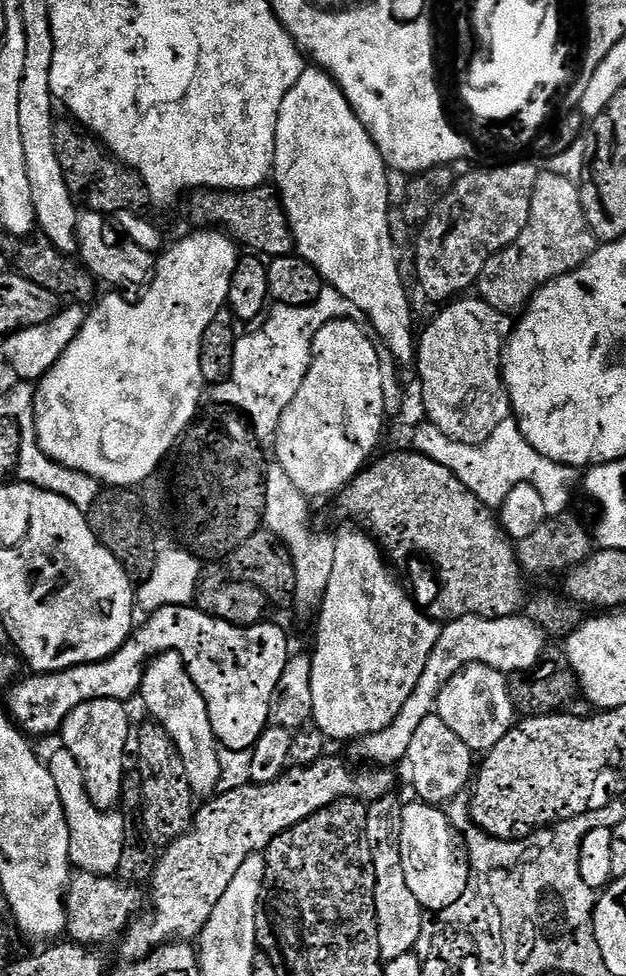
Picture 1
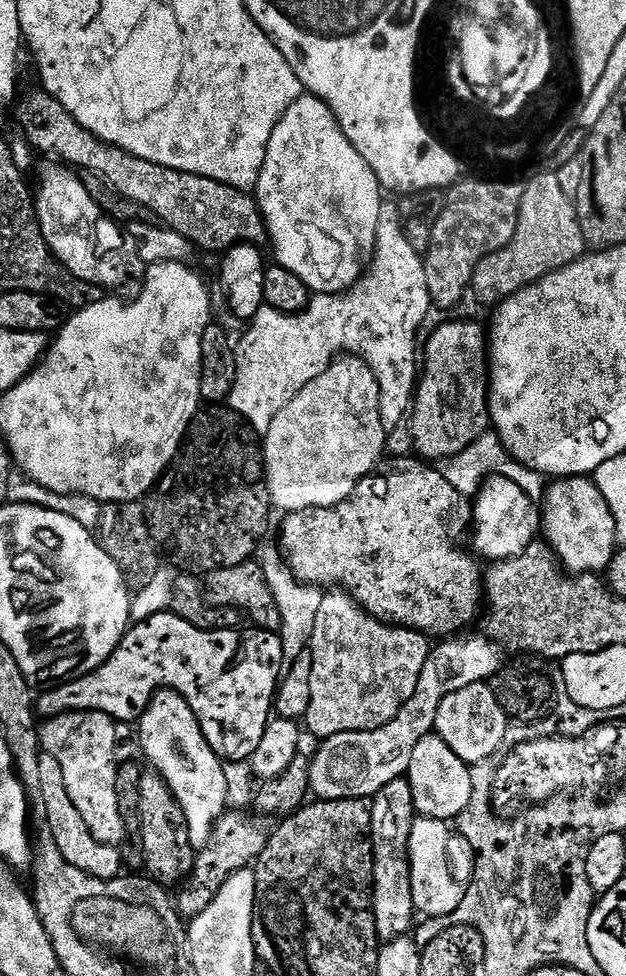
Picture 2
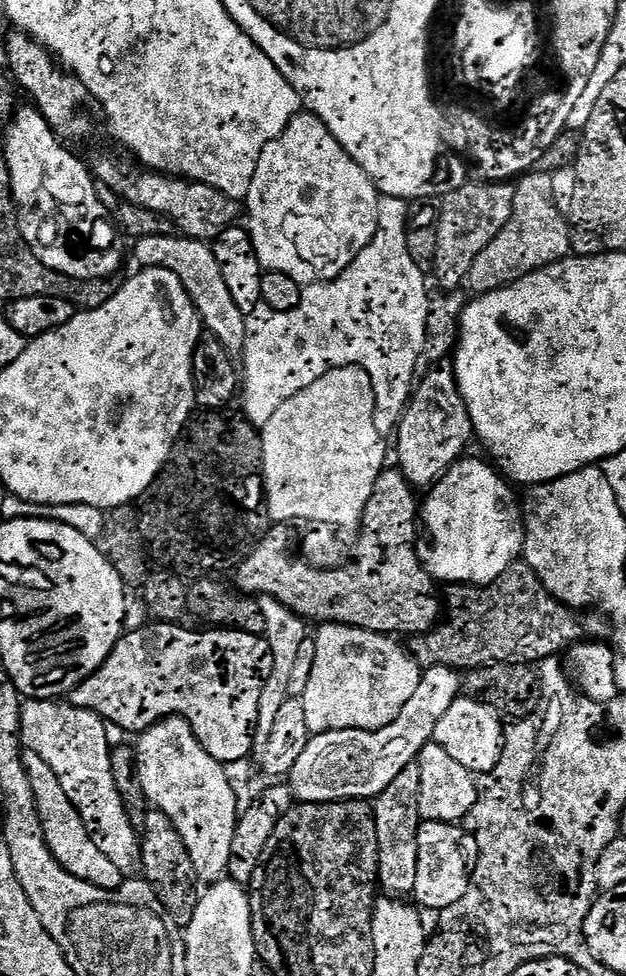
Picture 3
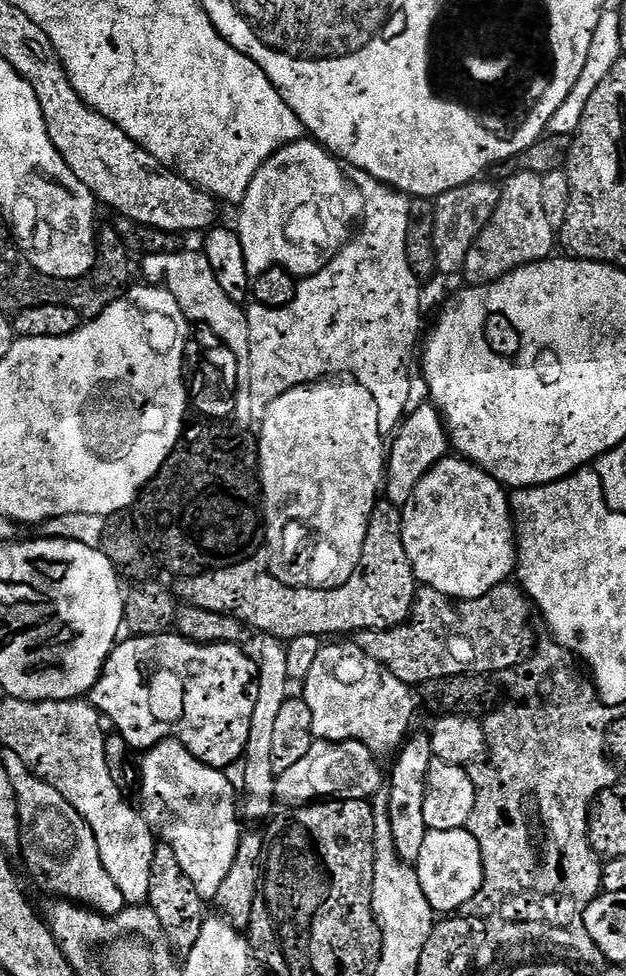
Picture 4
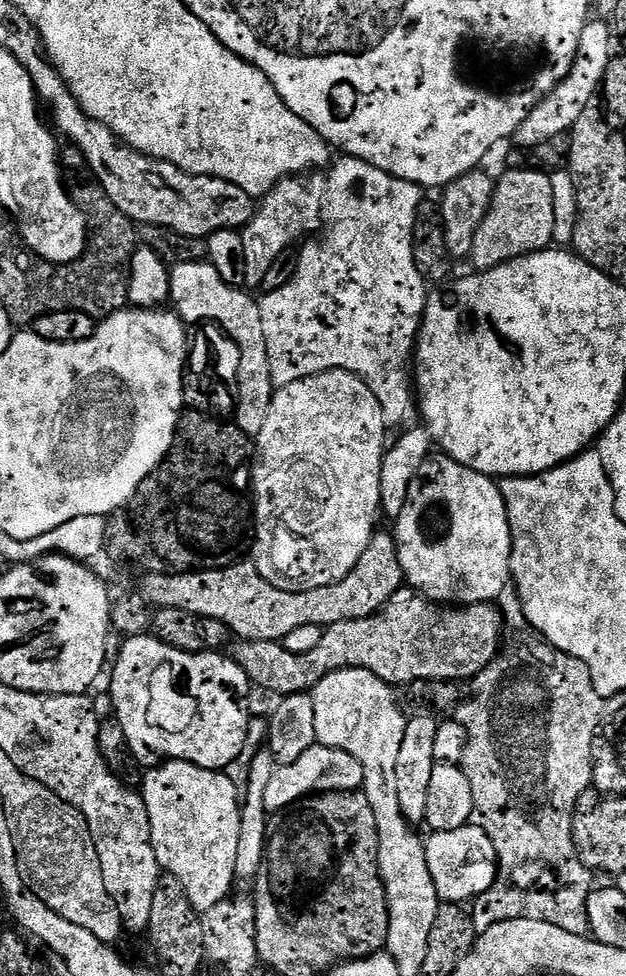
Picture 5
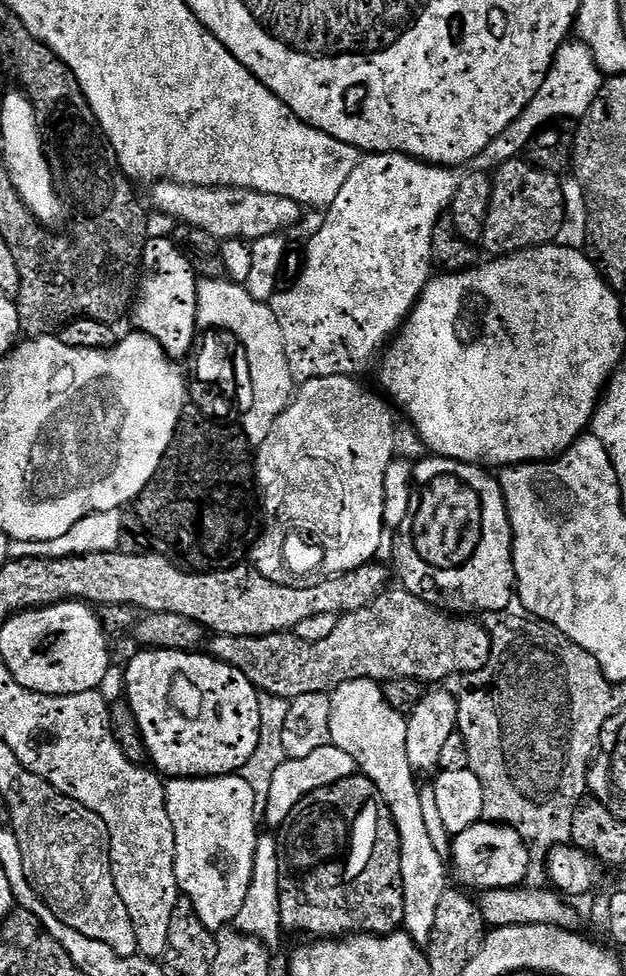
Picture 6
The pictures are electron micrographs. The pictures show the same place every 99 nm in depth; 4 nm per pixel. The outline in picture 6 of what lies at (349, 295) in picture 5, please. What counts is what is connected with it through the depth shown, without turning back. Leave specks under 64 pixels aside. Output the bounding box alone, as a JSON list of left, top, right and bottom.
[270,152,461,381]

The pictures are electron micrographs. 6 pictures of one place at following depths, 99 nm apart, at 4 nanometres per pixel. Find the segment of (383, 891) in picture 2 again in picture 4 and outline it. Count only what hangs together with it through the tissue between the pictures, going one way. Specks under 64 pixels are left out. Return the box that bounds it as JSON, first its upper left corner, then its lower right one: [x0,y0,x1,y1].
[388,735,434,862]

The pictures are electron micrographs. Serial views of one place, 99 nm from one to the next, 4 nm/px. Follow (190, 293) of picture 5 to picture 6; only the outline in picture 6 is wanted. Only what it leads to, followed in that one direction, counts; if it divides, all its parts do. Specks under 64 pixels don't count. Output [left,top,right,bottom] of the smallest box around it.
[196,278,294,446]

